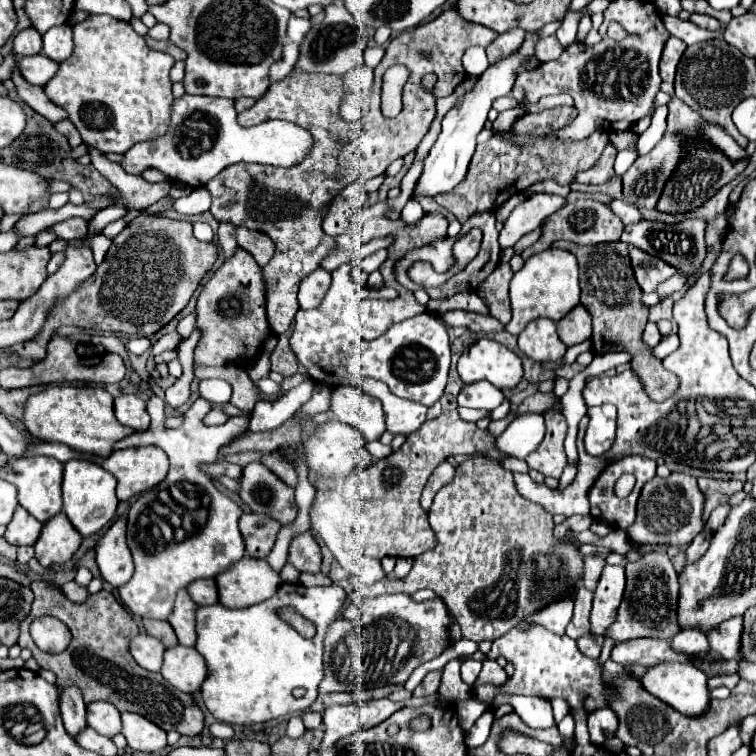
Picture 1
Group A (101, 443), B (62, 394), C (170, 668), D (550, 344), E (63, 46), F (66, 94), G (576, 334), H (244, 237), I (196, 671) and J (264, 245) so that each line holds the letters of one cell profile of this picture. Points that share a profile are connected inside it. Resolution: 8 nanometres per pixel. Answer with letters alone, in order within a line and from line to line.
A B
C I
D
E
F
G
H J

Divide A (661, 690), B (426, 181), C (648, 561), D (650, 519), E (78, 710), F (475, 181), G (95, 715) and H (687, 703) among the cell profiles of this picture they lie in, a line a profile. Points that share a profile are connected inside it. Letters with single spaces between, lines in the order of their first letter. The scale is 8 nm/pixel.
A H
B
C
D
E
F
G

